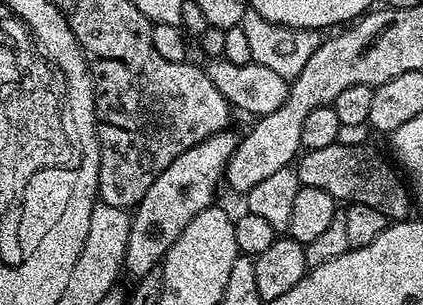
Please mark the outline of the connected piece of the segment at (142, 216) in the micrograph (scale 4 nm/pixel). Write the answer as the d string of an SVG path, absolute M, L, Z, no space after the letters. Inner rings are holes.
M229 128L220 130L207 140L187 148L187 152L177 156L144 193L129 224L124 269L128 273L130 271L132 277L138 278L156 269L171 244L178 239L179 232L187 228L199 212L214 205L217 185L222 185L225 169L239 141L238 135L233 135L231 131Z

